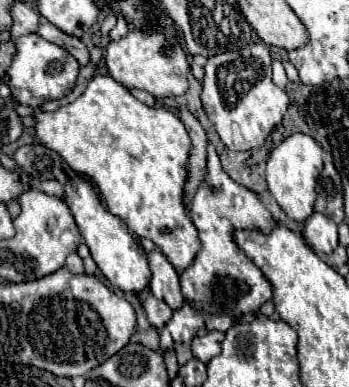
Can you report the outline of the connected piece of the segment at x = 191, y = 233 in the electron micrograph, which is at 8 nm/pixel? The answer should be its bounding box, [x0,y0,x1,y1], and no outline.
[36,75,202,273]

